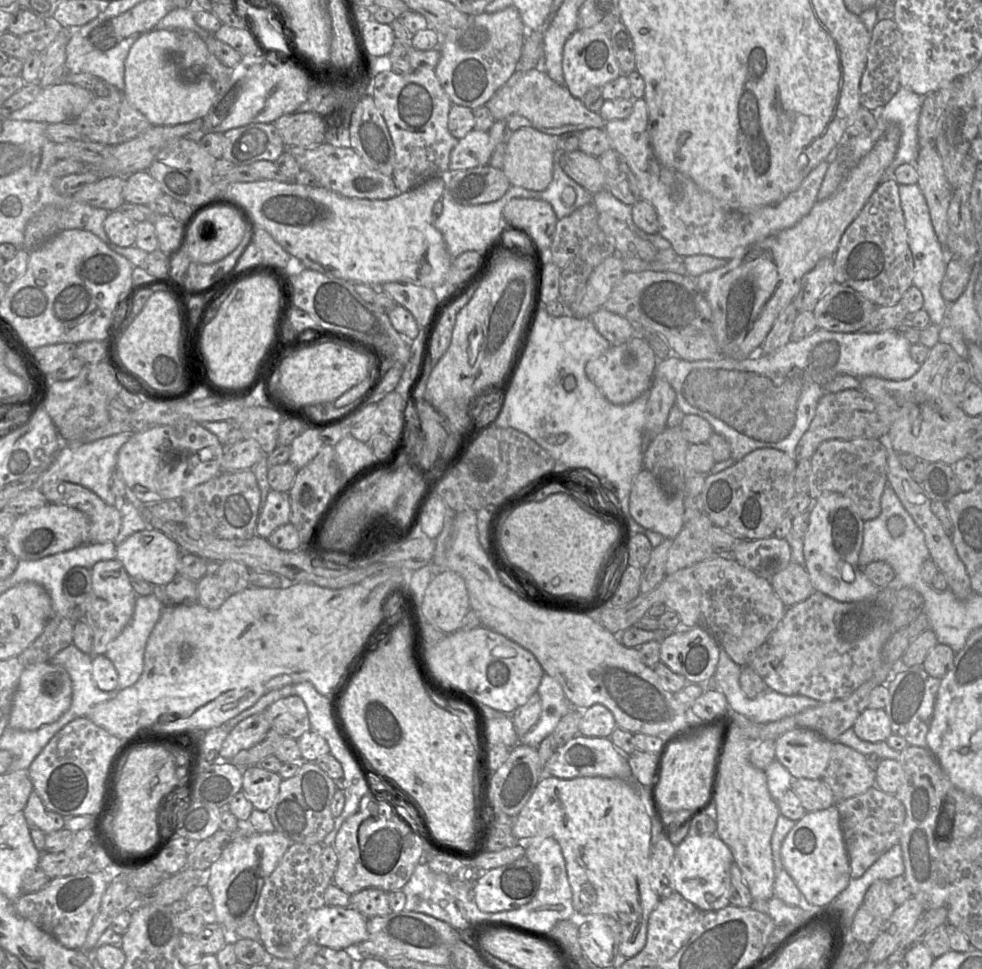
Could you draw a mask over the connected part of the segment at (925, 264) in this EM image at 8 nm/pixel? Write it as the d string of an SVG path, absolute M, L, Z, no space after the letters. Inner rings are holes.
M899 184L901 206L908 233L908 244L914 260L913 286L923 295L923 309L928 313L933 325L943 323L948 303L942 297L940 288L947 266L947 253L933 228L926 199L918 184Z

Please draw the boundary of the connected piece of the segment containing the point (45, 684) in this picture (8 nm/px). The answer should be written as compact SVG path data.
M42 662L25 667L13 697L8 726L22 731L37 730L56 721L70 707L71 699L71 679L62 666Z

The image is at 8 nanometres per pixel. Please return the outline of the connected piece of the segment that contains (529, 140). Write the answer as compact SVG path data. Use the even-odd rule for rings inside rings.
M523 127L512 132L506 139L506 149L501 169L511 186L543 191L552 181L555 156L556 136L534 128Z

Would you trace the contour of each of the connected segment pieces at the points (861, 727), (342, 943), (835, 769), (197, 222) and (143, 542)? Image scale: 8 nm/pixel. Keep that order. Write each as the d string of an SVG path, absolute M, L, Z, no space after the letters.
M866 708L856 719L853 730L867 742L886 741L892 735L890 721L884 709Z
M325 905L306 917L310 943L350 950L369 938L368 918L351 907Z
M833 742L828 766L823 774L822 780L833 793L835 803L863 794L875 785L876 773L868 763L867 757L851 747Z
M229 207L210 208L190 222L185 230L183 242L172 258L184 251L194 263L211 264L217 262L238 247L245 232L245 225L234 209Z
M156 529L135 532L116 546L116 559L122 563L128 575L143 579L154 586L165 586L178 574L177 563L181 553L180 547L174 540Z

